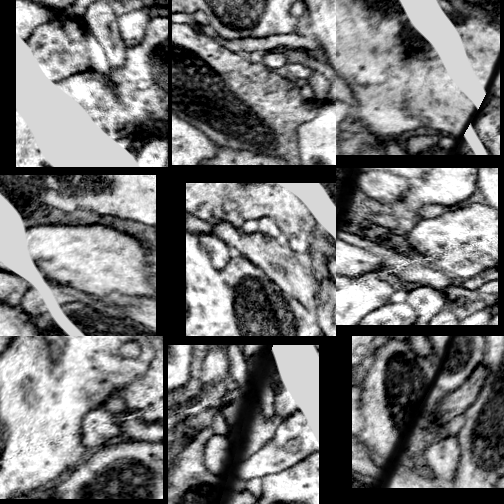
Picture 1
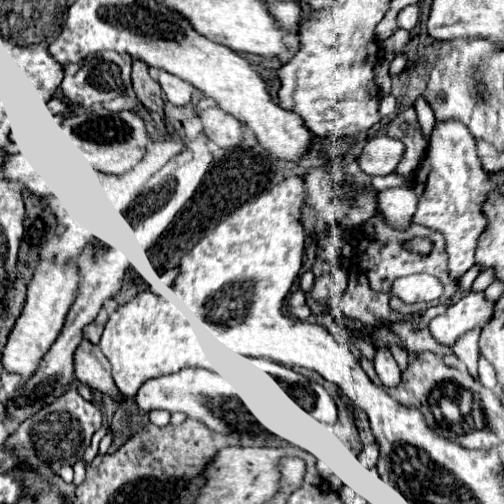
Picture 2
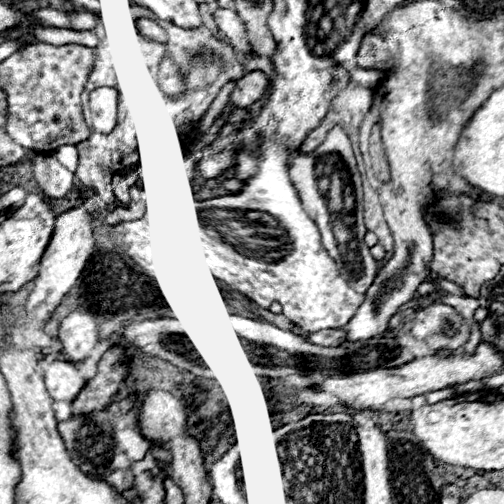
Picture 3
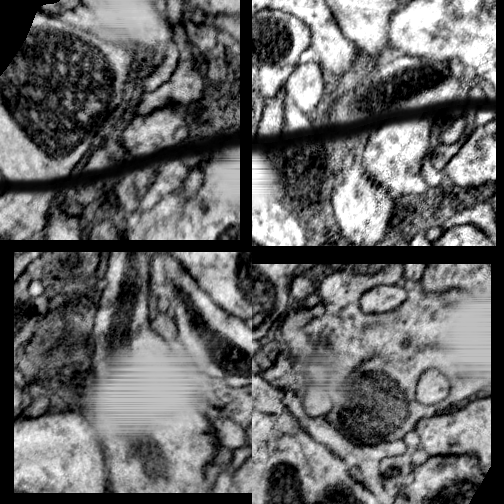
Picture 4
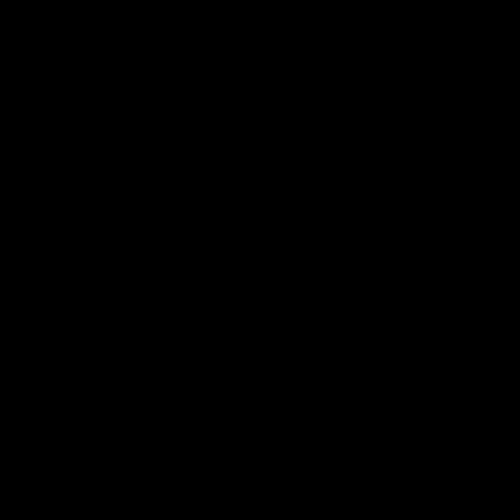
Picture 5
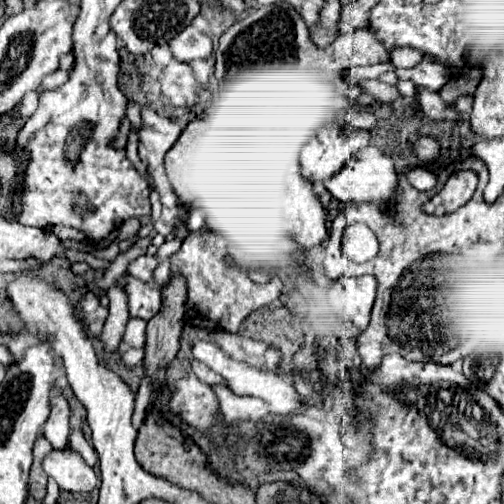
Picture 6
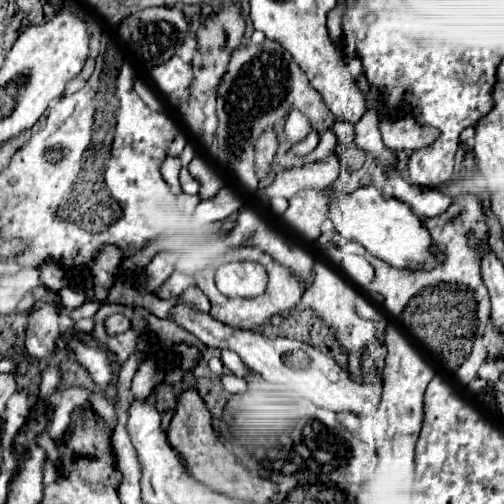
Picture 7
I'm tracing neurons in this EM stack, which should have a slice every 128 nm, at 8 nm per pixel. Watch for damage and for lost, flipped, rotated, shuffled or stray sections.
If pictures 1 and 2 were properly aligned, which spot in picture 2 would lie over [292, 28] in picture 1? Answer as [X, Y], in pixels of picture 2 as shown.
[98, 397]

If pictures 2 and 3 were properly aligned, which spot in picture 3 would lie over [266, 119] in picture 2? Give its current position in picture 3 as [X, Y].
[41, 287]

